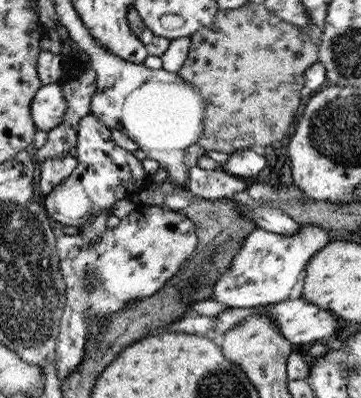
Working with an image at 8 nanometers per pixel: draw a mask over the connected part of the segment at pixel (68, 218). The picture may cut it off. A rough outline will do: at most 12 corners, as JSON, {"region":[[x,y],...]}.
{"region":[[92,114],[72,174],[44,196],[79,230],[149,182],[133,152]]}

